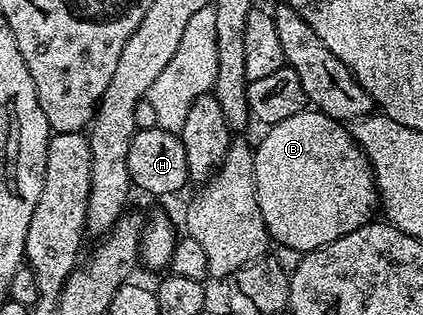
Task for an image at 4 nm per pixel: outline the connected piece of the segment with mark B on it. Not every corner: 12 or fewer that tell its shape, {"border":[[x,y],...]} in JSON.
{"border":[[306,109],[253,152],[274,244],[317,251],[374,218],[373,167]]}

